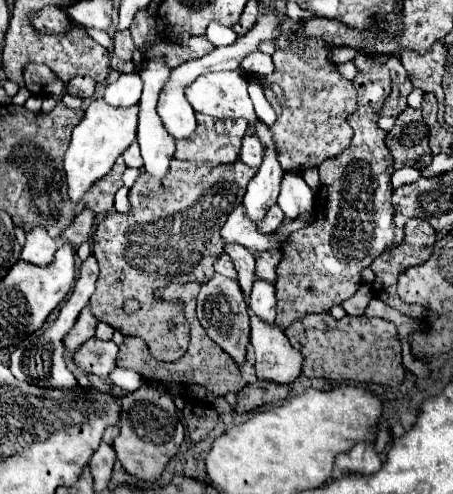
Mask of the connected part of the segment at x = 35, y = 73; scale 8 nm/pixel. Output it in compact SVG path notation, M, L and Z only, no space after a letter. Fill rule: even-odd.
M28 64L24 68L24 86L32 96L60 96L64 94L64 82L54 82L54 72L44 64Z

